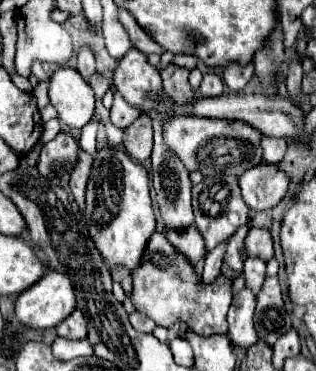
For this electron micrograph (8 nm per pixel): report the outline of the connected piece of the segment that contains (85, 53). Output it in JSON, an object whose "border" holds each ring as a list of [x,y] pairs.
{"border":[[[84,46],[84,48],[78,52],[78,72],[86,78],[86,76],[94,74],[94,70],[96,70],[94,52],[92,52],[88,46]]]}

